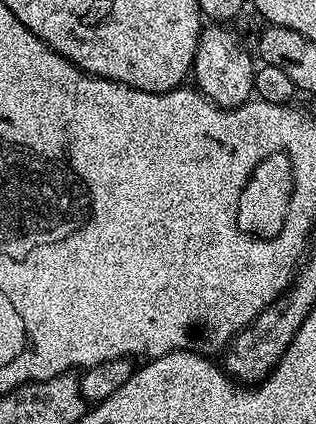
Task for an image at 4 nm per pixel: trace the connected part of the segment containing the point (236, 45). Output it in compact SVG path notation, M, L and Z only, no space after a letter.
M207 25L200 30L193 68L193 83L206 99L213 100L218 107L240 107L242 103L248 102L255 95L255 68L257 63L253 55L253 60L251 60L251 55L243 48L242 41L227 27L230 26Z

